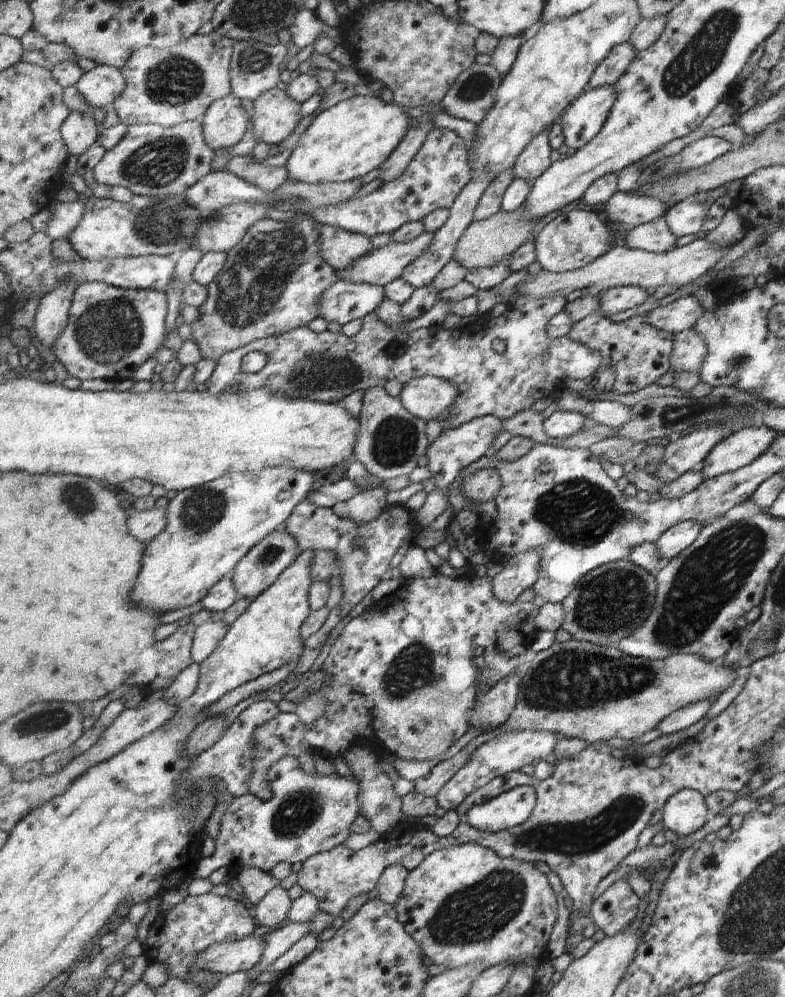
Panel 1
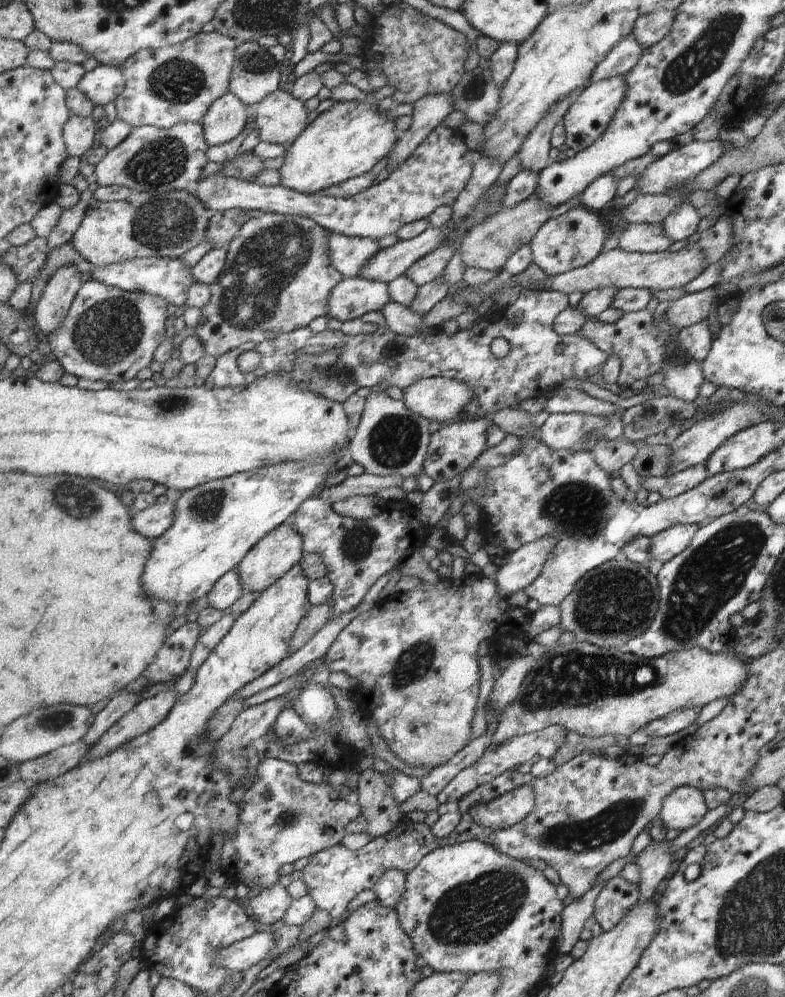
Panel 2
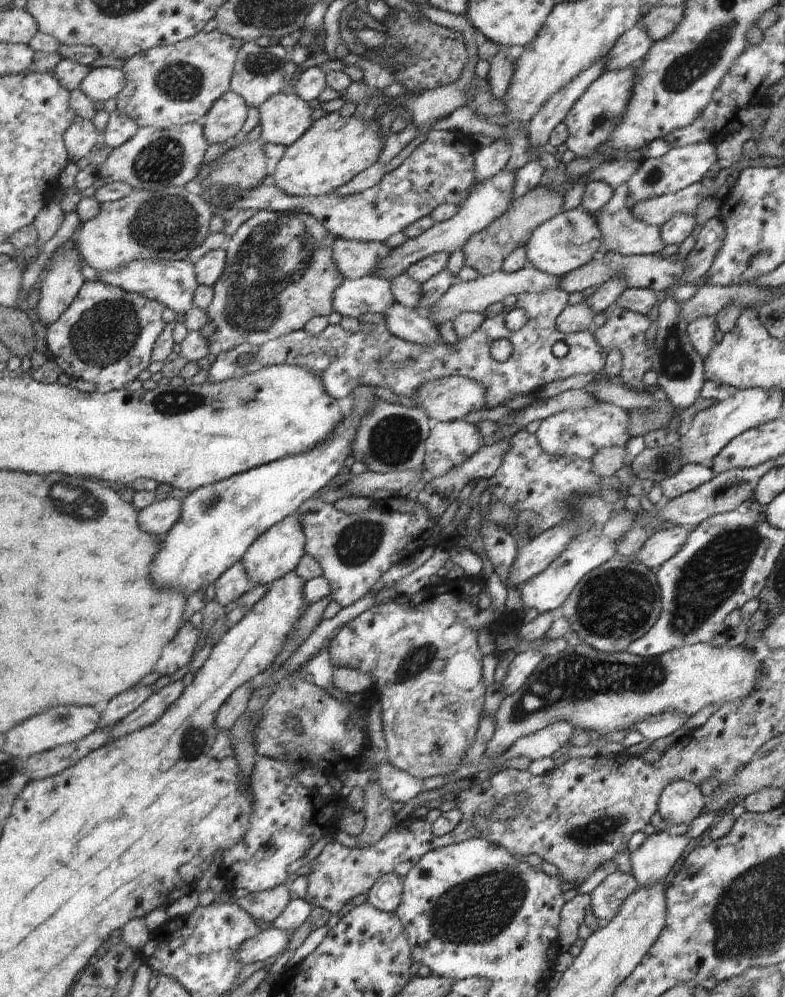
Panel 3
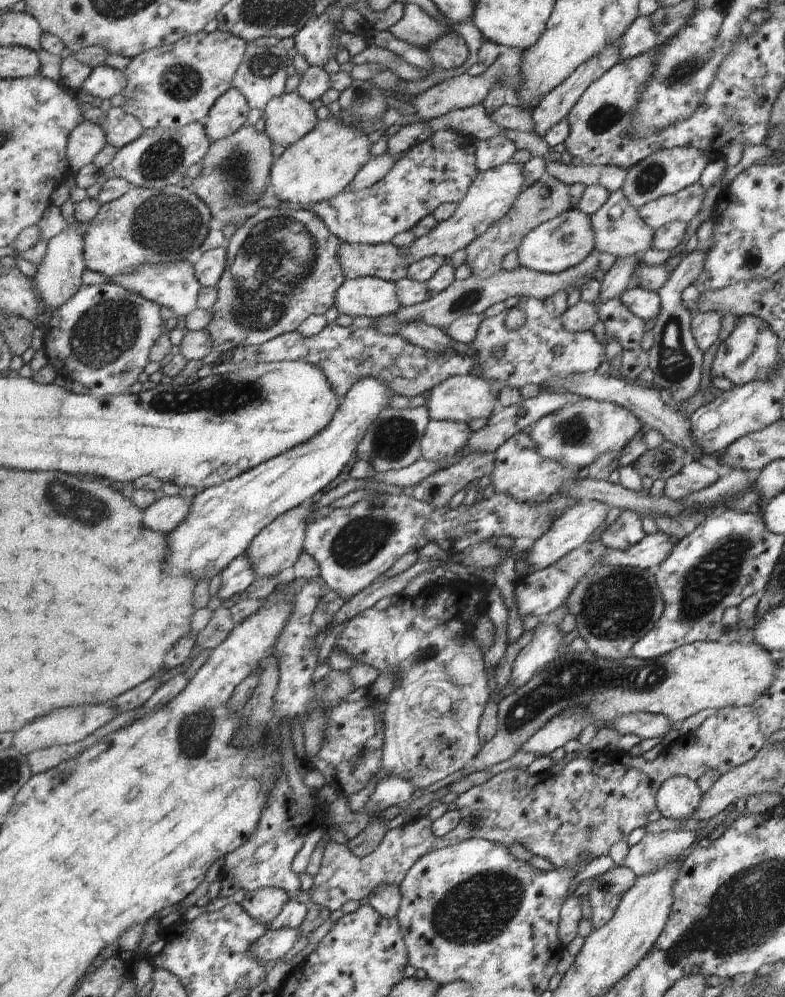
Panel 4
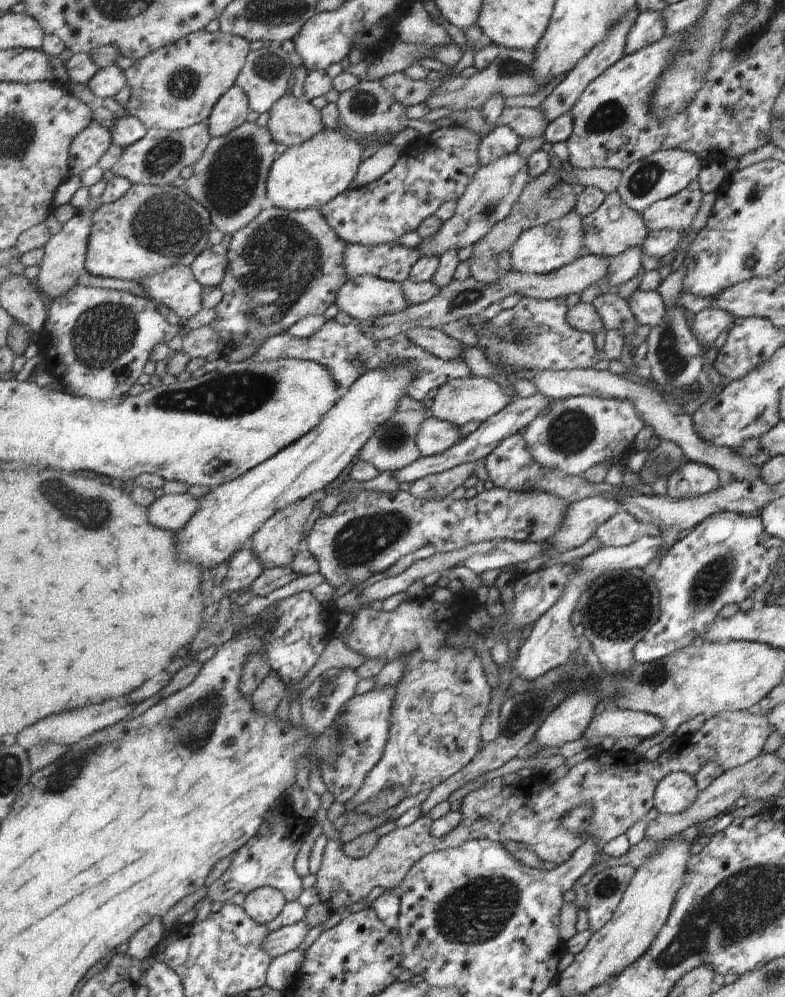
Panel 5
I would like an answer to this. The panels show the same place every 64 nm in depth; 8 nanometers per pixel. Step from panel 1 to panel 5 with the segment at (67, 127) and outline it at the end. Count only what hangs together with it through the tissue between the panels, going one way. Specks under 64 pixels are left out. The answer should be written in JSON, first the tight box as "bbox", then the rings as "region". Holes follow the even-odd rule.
{"bbox":[70,122,113,176],"region":[[[91,122],[85,130],[71,144],[70,168],[71,174],[80,176],[99,164],[113,146],[113,136],[109,130],[108,124],[101,125],[99,122]]]}

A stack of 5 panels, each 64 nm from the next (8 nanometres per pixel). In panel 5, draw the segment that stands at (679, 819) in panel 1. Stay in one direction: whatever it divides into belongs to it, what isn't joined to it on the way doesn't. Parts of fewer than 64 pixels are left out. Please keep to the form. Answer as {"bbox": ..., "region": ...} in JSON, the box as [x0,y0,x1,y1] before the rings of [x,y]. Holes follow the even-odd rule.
{"bbox":[655,771,698,815],"region":[[[687,771],[671,772],[659,782],[655,790],[655,806],[658,812],[675,815],[682,814],[691,808],[698,797],[695,777]]]}

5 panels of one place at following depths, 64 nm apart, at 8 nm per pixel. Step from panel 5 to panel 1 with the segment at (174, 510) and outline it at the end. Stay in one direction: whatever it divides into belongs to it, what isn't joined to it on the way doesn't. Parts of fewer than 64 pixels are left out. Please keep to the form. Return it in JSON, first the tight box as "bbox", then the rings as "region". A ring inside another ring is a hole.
{"bbox":[129,507,169,544],"region":[[[133,507],[129,510],[129,514],[131,534],[145,544],[153,542],[159,534],[163,534],[169,522],[167,508],[153,508],[140,512]]]}

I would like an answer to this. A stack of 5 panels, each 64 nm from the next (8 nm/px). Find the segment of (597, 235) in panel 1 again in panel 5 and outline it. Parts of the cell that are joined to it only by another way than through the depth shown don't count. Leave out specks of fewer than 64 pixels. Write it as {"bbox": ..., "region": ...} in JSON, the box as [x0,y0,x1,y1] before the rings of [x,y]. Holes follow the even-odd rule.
{"bbox":[509,212,586,274],"region":[[[571,212],[547,226],[529,229],[527,233],[524,233],[509,251],[511,271],[521,272],[521,274],[551,273],[575,262],[581,257],[581,250],[586,250],[586,230],[583,226],[583,217]]]}

